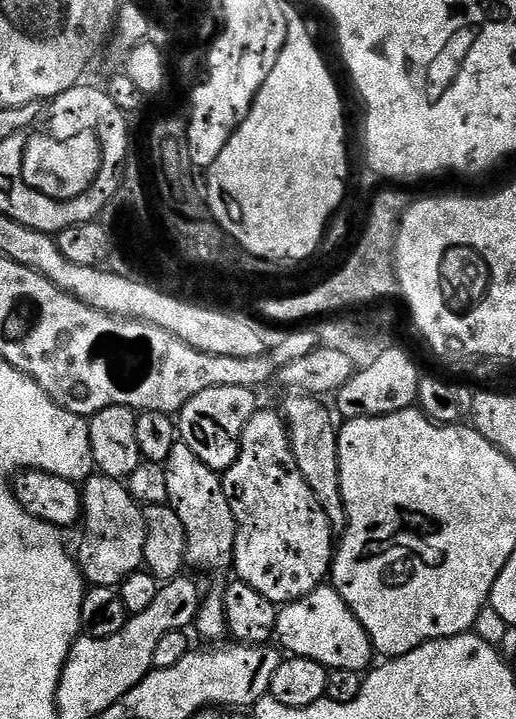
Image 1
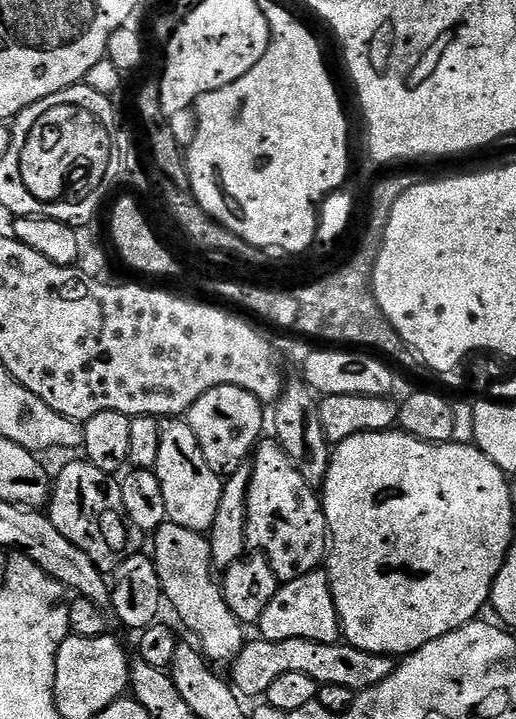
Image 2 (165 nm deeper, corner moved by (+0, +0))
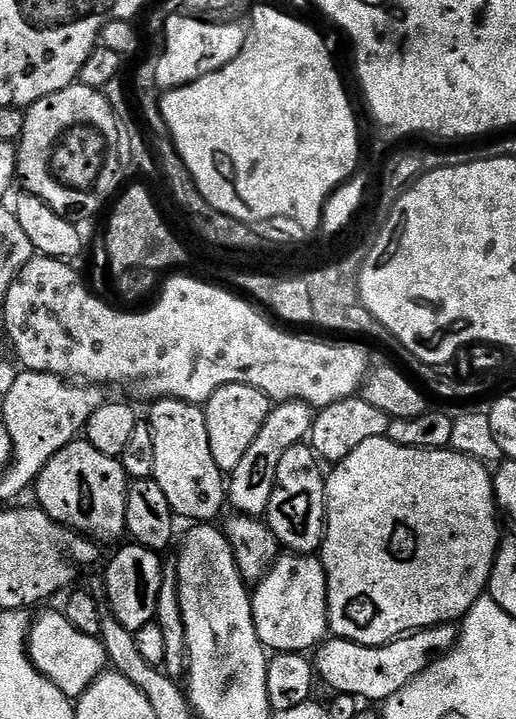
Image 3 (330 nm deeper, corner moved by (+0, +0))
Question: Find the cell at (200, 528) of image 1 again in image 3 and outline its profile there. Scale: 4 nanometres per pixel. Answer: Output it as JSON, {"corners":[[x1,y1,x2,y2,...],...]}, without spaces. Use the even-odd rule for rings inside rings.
{"corners":[[157,400,151,408,152,413,146,416,146,423,154,438,154,470,151,479,162,486,162,494,166,494,166,502,170,502,177,517,185,516,192,520,188,522,215,521,215,516,226,508,226,476,221,472,218,462,214,462,214,454,210,454,210,438,206,434,203,407,185,400]]}

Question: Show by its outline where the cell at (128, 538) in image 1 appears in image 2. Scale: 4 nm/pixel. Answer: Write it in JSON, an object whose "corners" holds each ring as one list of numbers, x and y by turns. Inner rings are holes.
{"corners":[[81,458,66,465,60,477,55,477,50,497,50,515,58,530,78,547,85,548,101,566,119,566,141,551,142,533,128,519,124,489,121,481,116,479,113,473,104,472,98,465]]}

